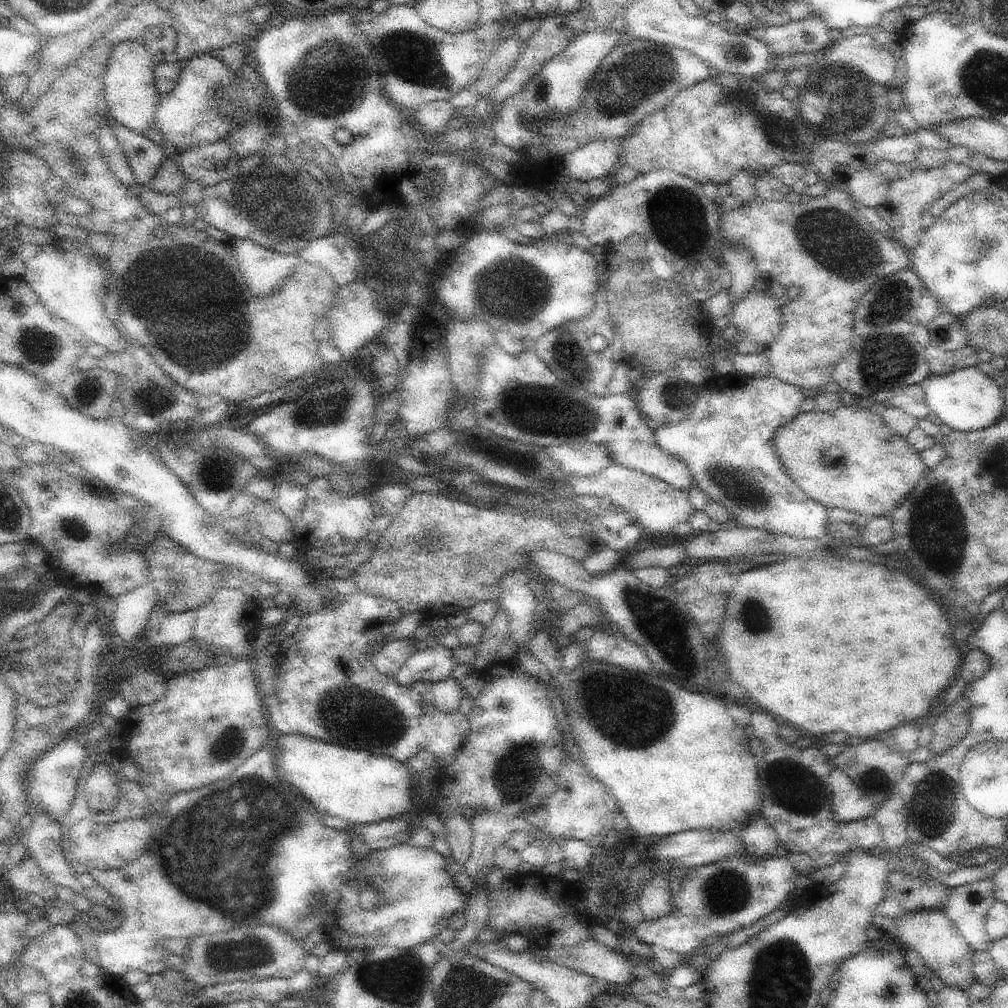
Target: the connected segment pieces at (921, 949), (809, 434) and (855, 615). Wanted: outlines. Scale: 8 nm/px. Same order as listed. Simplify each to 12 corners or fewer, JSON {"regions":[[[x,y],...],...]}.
{"regions":[[[943,910],[895,920],[939,980],[965,994],[977,982],[973,950]],[[871,410],[807,412],[773,438],[827,510],[881,518],[929,472]],[[755,566],[719,652],[813,740],[923,724],[961,666],[911,576]]]}

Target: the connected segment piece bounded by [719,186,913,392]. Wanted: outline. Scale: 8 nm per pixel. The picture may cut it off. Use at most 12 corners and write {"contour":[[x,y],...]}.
{"contour":[[845,186],[721,212],[759,278],[799,288],[767,346],[805,392],[851,352],[875,280],[913,270]]}

